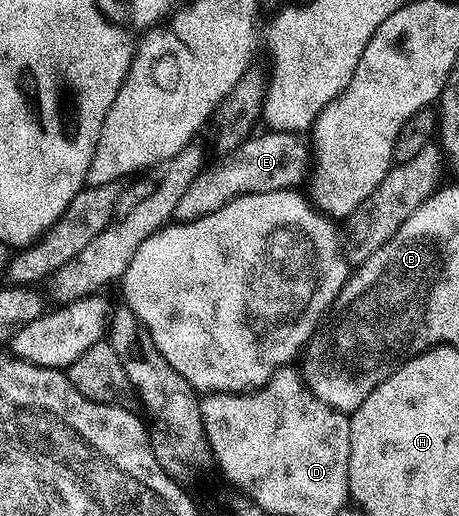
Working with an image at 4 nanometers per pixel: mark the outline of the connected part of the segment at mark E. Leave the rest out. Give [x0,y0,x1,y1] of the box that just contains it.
[176,130,312,221]

